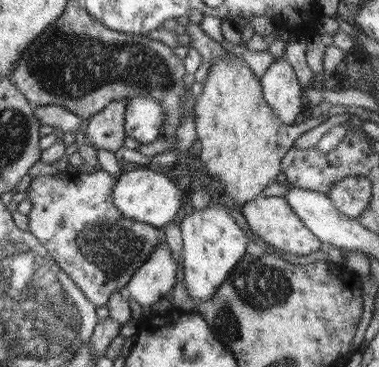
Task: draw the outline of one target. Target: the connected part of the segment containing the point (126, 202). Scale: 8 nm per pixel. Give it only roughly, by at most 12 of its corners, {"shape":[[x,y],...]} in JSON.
{"shape":[[160,169],[125,171],[111,197],[123,217],[163,228],[188,188]]}

